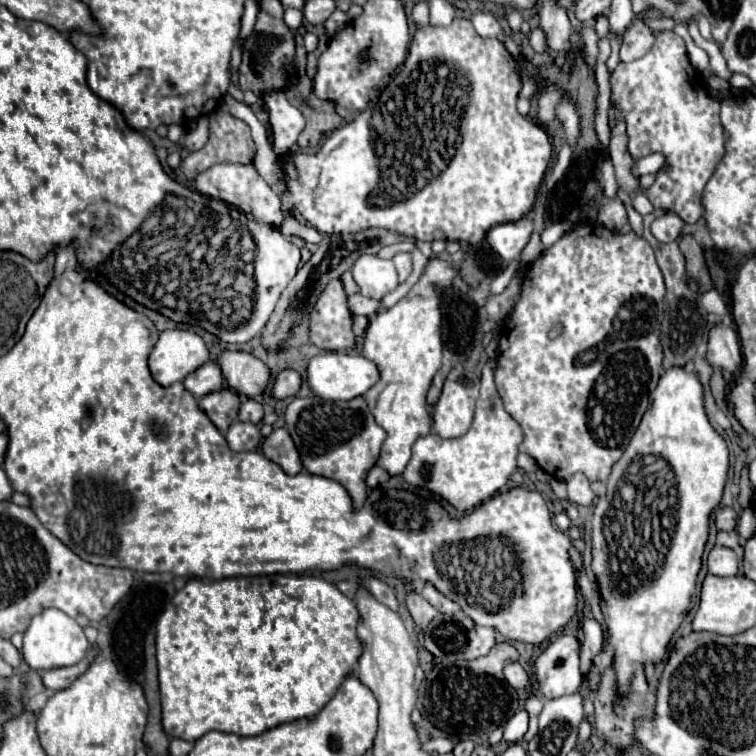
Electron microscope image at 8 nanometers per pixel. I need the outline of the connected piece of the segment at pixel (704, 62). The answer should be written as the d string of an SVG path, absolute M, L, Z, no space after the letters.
M686 41L686 47L688 47L688 57L690 57L690 63L698 69L698 71L704 71L708 69L708 55L704 49L696 47L694 41Z

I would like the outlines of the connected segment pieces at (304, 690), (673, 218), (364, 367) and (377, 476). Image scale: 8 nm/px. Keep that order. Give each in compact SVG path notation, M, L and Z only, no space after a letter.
M276 573L224 581L190 579L166 605L156 625L164 733L194 743L208 731L248 737L282 723L314 717L332 699L362 653L356 637L358 619L354 601L322 577Z
M668 211L668 213L664 213L652 221L650 231L660 243L670 243L670 241L676 241L680 237L682 225L684 225L684 221L676 213Z
M326 351L308 361L308 387L312 395L322 397L322 399L332 399L332 401L350 401L354 397L364 395L376 381L378 381L378 369L372 361L368 361L362 355L350 355L350 353L340 353L340 351Z
M375 465L367 475L366 485L369 489L374 489L388 481L389 478L390 475L388 475L386 471Z

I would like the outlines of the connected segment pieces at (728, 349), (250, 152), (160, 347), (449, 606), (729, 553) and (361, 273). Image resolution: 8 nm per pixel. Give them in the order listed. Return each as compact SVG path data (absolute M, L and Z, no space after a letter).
M718 323L708 333L708 363L712 367L726 369L730 373L736 373L742 363L740 353L740 339L734 327L728 327L724 323Z
M214 111L210 115L210 137L206 141L206 145L200 149L200 151L192 151L184 157L182 161L182 171L188 179L194 179L198 173L206 171L208 167L216 165L216 163L252 163L254 159L254 141L252 141L252 135L250 135L250 127L232 117L230 113L224 113L224 111Z
M174 329L160 333L160 339L150 353L148 367L156 383L170 387L196 371L204 361L208 361L204 341L196 333Z
M426 583L424 589L420 591L440 613L458 613L460 605L448 597L444 597L440 591L436 591L436 587L432 587L432 583Z
M714 547L708 555L708 571L718 577L732 577L738 573L738 559L732 549Z
M360 255L352 265L352 275L360 293L374 299L382 299L398 285L394 263L380 259L378 255Z

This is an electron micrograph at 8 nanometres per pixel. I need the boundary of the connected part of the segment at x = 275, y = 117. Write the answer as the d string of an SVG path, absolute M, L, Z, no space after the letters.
M276 89L264 95L264 103L270 113L270 125L274 135L274 151L284 155L294 149L300 131L304 129L302 113L292 107L284 95L284 91Z

